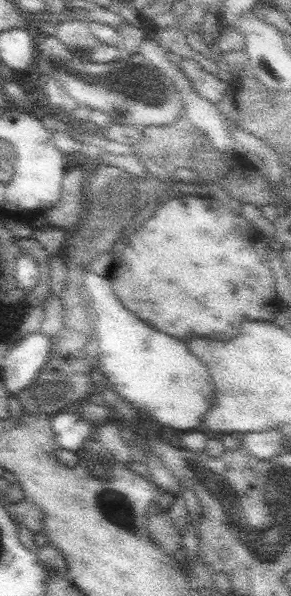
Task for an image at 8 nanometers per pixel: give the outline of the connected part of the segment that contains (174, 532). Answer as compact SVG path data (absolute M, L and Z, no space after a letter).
M160 509L148 519L148 533L152 543L166 553L166 557L174 557L174 553L182 547L182 535L178 527L172 523L166 509Z

